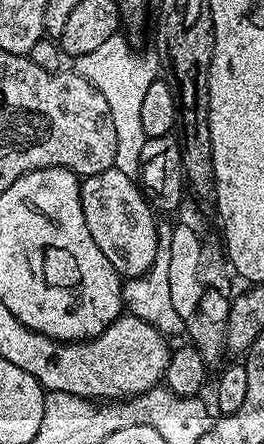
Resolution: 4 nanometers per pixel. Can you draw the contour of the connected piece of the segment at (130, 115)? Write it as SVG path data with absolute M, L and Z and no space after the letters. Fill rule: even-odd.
M123 33L109 37L109 41L105 41L98 49L93 49L93 53L78 56L73 67L78 75L95 86L101 97L105 97L109 113L113 113L113 126L117 128L117 157L114 167L121 173L135 177L139 174L141 149L145 149L145 141L148 139L145 129L141 129L141 105L149 85L157 78L158 71L155 70L159 63L151 55L138 55L126 37L128 38Z

